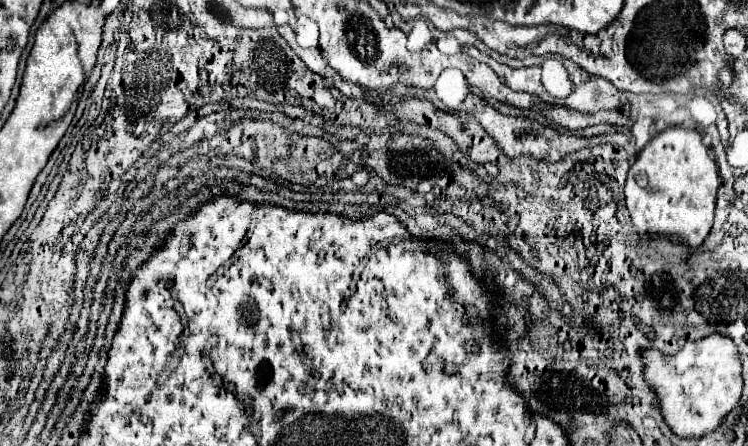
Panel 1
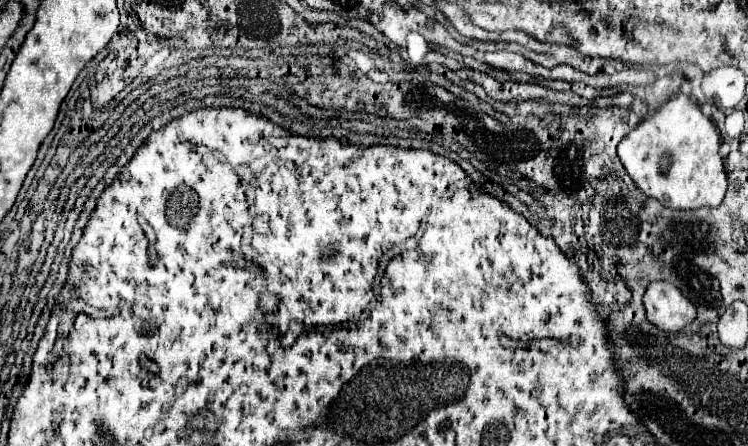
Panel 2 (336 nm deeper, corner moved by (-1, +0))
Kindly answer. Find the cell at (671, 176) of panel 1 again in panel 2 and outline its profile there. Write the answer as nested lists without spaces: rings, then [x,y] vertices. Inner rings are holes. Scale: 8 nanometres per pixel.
[[[684,93],[674,95],[668,99],[654,115],[648,115],[640,121],[620,143],[618,143],[618,157],[636,183],[638,189],[644,191],[646,197],[658,199],[664,207],[672,209],[700,209],[700,207],[718,207],[724,199],[728,181],[724,159],[720,155],[720,131],[716,125],[702,115],[700,107],[692,103],[692,99]]]

